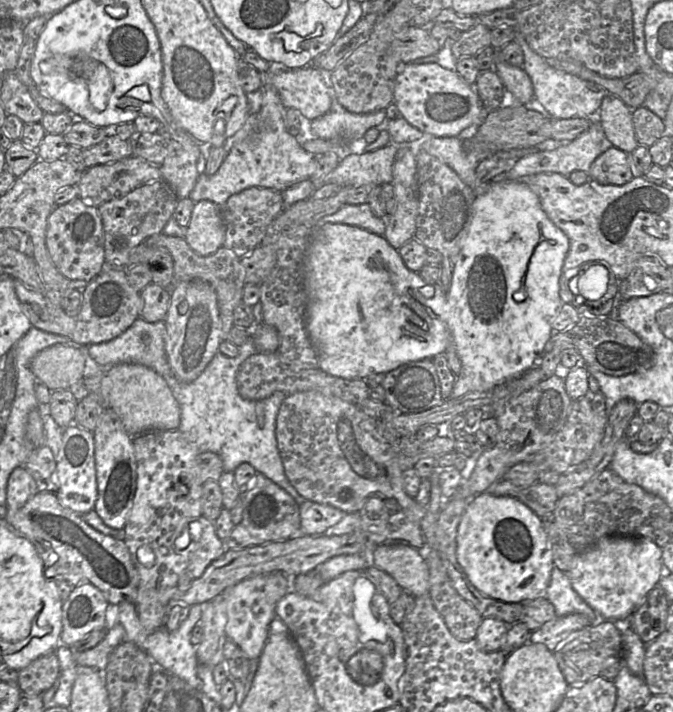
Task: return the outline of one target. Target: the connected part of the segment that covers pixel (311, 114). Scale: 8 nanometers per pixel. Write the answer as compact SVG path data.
M281 63L269 64L269 72L263 74L264 82L275 87L286 109L296 109L310 121L329 111L333 100L333 85L328 89L318 68L308 65L289 69Z

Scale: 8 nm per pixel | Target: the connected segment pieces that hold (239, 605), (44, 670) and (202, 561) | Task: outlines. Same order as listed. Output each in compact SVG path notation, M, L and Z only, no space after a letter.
M270 573L270 574L261 574L257 576L252 576L247 579L244 579L240 581L239 583L227 588L221 595L223 596L223 601L225 601L225 608L226 608L226 614L227 614L227 623L225 627L225 633L229 640L234 642L246 655L250 660L259 659L261 656L261 652L263 650L263 647L268 639L269 635L269 628L271 622L276 618L276 607L278 602L289 592L292 590L292 580L291 577L296 576L285 576L283 573Z
M56 653L32 661L18 671L18 686L24 696L42 696L58 680L60 674Z
M204 516L193 521L188 529L187 571L194 579L200 578L204 571L225 552L226 545L215 528L215 523Z

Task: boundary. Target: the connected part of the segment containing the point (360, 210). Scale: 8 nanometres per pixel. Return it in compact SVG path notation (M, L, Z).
M367 203L343 204L335 213L326 215L318 221L318 225L325 223L352 225L377 235L383 235L385 231L385 218L375 216Z

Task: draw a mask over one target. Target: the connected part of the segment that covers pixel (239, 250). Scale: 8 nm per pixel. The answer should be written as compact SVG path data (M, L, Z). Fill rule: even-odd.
M250 187L231 195L222 206L225 224L223 247L231 250L239 258L248 255L260 245L267 228L285 206L281 192L270 188Z

